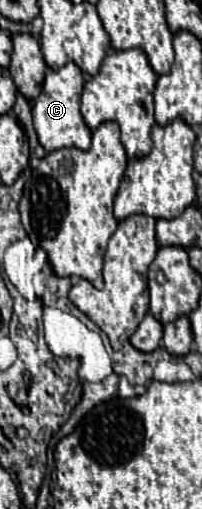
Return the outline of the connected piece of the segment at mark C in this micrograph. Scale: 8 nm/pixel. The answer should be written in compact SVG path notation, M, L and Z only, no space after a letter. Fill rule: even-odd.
M68 62L66 66L58 68L58 70L46 72L44 88L32 106L34 128L36 128L38 140L46 152L54 152L54 150L62 150L62 148L80 148L80 150L90 148L92 132L84 124L82 114L80 114L82 86L84 86L84 76L74 62Z

